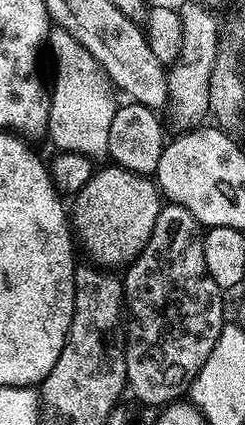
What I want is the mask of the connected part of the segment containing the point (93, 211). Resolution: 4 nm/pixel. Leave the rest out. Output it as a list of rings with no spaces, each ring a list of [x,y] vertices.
[[[116,165],[98,168],[83,189],[74,196],[71,219],[78,238],[98,266],[126,266],[146,247],[163,206],[160,188],[150,177]]]

